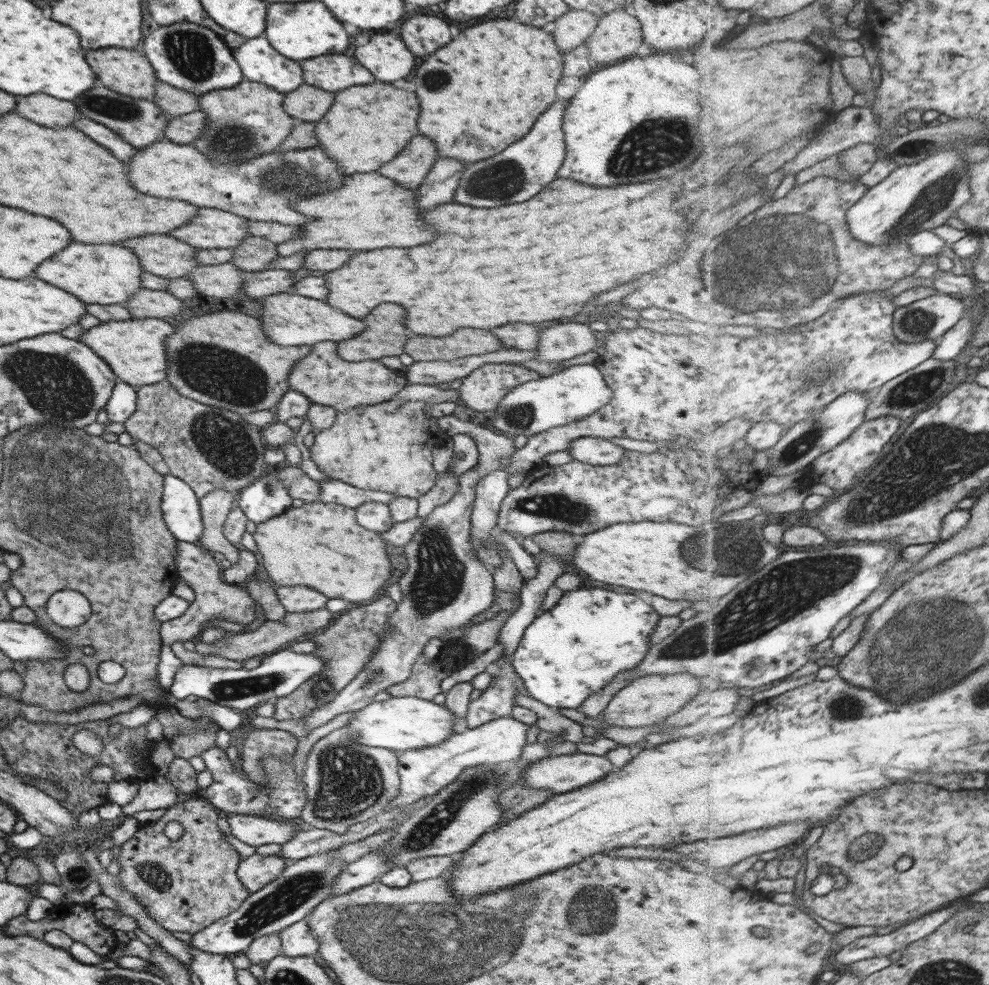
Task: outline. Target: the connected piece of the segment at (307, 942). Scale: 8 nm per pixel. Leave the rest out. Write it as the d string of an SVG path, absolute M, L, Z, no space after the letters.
M306 918L295 921L280 932L281 956L288 958L312 956L317 952L318 941L310 934Z

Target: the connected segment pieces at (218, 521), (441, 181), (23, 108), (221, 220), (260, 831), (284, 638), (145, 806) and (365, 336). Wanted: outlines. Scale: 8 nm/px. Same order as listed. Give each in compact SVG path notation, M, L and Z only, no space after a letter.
M215 490L198 500L203 531L196 544L207 551L213 550L223 554L231 565L237 561L239 550L224 540L222 527L231 510L231 501L235 499L235 495L235 493Z
M439 158L433 164L433 170L429 169L429 173L419 186L415 188L415 206L417 208L427 208L427 206L435 206L441 202L449 202L455 193L457 187L457 179L461 177L463 169L467 164L459 164L453 162L451 158Z
M47 94L15 96L13 112L35 124L46 127L67 127L80 118L71 101L59 100Z
M197 207L189 221L164 233L181 240L193 249L232 249L247 237L247 220L235 214L214 208Z
M231 815L226 820L230 834L258 848L261 844L283 844L298 832L297 820L253 815Z
M325 608L320 610L313 610L311 612L293 612L293 614L286 613L281 620L265 621L254 630L245 633L235 633L227 639L219 639L213 643L205 643L201 640L194 640L194 651L207 656L207 654L217 654L229 660L245 661L247 658L253 656L265 655L267 652L277 651L282 648L283 644L297 638L298 636L311 636L314 632L319 632L325 629L333 619L335 614L327 611Z
M164 776L145 778L137 782L137 794L133 796L129 804L121 807L121 815L129 817L134 812L141 810L153 810L154 808L167 808L175 801L181 800L183 795Z
M393 304L375 306L365 318L365 329L353 337L336 342L337 356L347 362L377 360L381 356L399 356L405 345L401 308Z

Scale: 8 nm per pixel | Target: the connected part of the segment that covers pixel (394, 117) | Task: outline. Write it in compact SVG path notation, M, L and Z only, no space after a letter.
M381 82L369 86L353 86L339 90L333 104L323 117L315 122L317 145L337 164L343 174L373 172L383 162L389 162L411 136L415 136L415 118L419 106L413 92L401 92Z

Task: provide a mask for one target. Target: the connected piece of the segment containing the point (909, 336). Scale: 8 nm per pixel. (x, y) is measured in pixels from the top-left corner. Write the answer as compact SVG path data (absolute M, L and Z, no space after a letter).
M939 293L899 307L894 314L894 334L903 342L939 340L966 314L961 300Z

